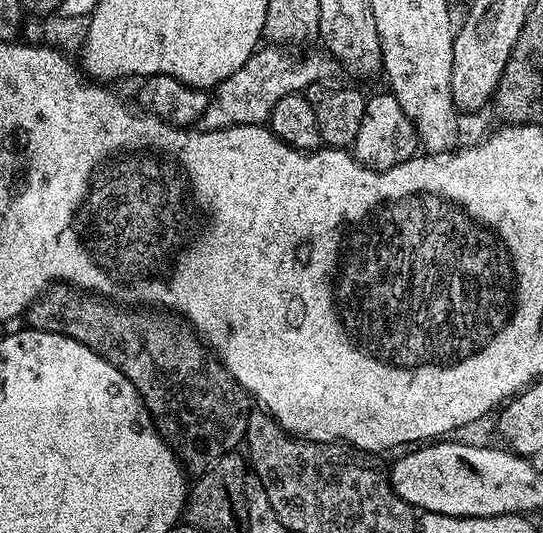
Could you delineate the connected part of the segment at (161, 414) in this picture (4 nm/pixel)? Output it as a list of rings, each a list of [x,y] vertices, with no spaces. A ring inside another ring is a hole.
[[[52,288],[28,307],[27,325],[34,330],[54,332],[72,338],[78,344],[86,344],[86,348],[93,350],[99,358],[114,364],[114,368],[118,368],[118,372],[122,372],[122,376],[130,380],[130,384],[134,384],[156,430],[176,455],[181,467],[192,476],[206,473],[222,455],[233,453],[239,447],[236,445],[245,441],[250,413],[245,391],[228,377],[228,371],[219,361],[210,357],[205,343],[197,337],[193,327],[183,317],[172,312],[131,314],[128,310],[119,310],[104,302],[107,301],[81,296],[70,288]]]

